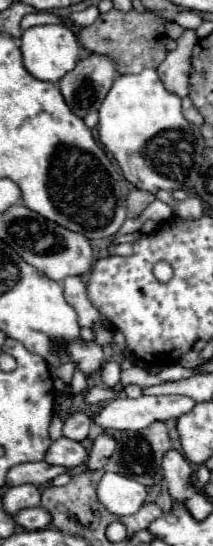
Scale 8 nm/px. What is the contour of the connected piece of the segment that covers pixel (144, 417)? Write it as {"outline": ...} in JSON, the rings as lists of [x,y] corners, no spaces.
{"outline":[[[140,396],[136,400],[118,398],[102,408],[94,418],[96,424],[108,430],[142,430],[160,420],[180,418],[196,406],[188,396]]]}

